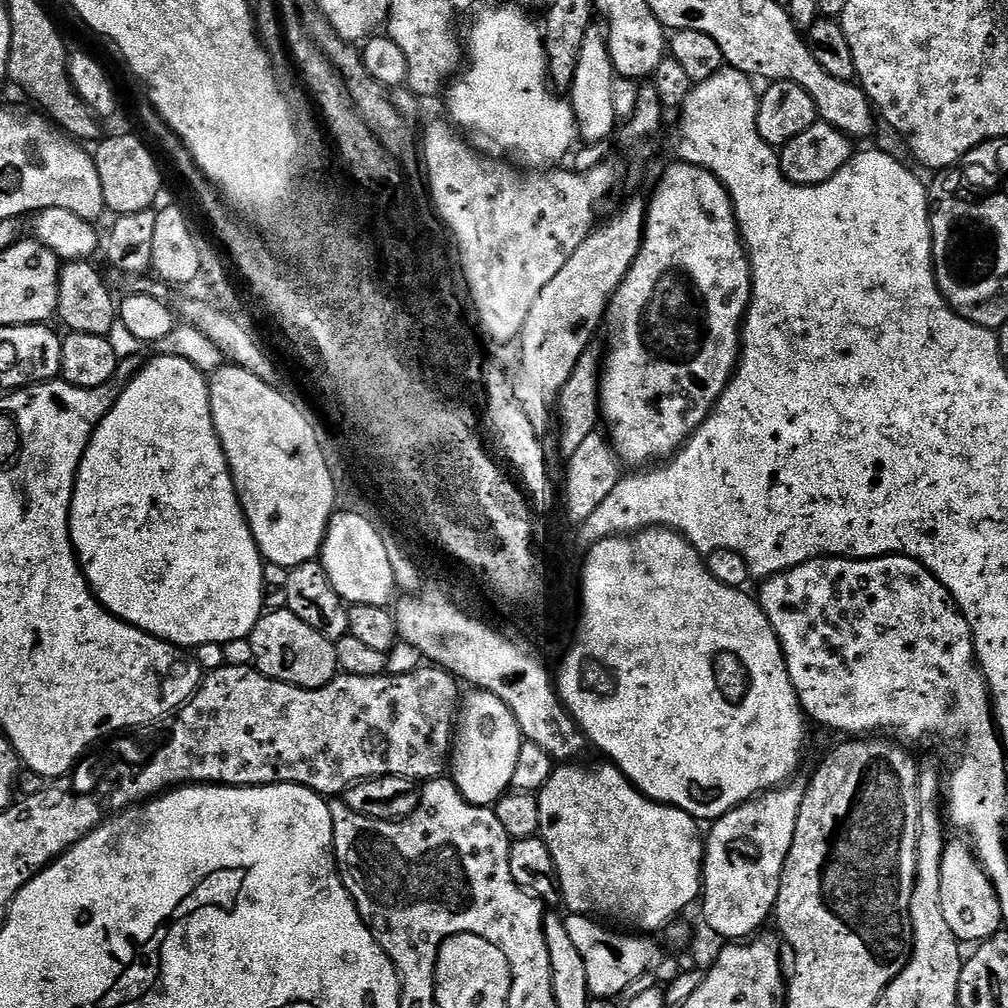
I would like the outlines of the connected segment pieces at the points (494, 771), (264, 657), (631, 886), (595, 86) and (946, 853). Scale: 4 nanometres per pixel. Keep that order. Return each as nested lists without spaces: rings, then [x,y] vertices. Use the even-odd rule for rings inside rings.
[[[472,690],[463,697],[454,725],[454,739],[450,753],[450,779],[466,802],[483,808],[495,805],[512,788],[515,766],[518,765],[522,745],[520,727],[514,714],[492,692]]]
[[[287,607],[268,610],[261,615],[260,620],[254,626],[251,637],[252,649],[254,650],[254,667],[256,671],[272,680],[293,684],[299,688],[321,688],[336,679],[338,665],[336,663],[336,646],[333,641],[326,639],[314,626],[306,626],[298,614],[289,612]]]
[[[564,762],[553,767],[548,781],[538,791],[538,814],[540,815],[541,840],[546,842],[550,854],[554,858],[556,877],[560,879],[560,895],[563,907],[568,907],[569,913],[577,916],[591,916],[593,918],[605,918],[621,920],[624,925],[632,930],[639,930],[644,934],[656,934],[663,924],[668,924],[683,908],[688,908],[692,903],[697,903],[702,892],[702,865],[704,862],[705,841],[702,839],[701,825],[690,814],[678,810],[669,804],[659,804],[651,800],[649,796],[642,795],[632,783],[622,774],[622,770],[611,762],[603,762],[597,768],[587,768],[584,762]]]
[[[593,22],[582,38],[582,46],[578,50],[578,66],[574,66],[572,86],[566,92],[574,110],[576,130],[581,141],[596,144],[615,130],[618,111],[614,88],[617,81],[616,67],[608,49],[608,33],[599,23]]]
[[[951,839],[943,850],[940,905],[942,916],[957,940],[964,944],[976,944],[995,936],[1001,931],[1004,921],[1000,900],[988,876],[979,865],[973,849],[963,839],[960,840]]]

